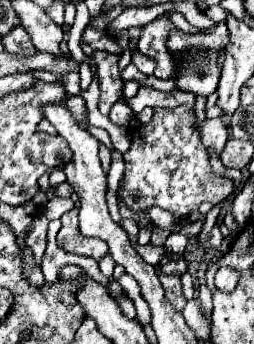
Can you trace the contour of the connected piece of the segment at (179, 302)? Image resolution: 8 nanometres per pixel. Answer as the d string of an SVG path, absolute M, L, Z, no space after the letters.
M157 267L157 273L159 273L159 281L165 289L165 297L167 301L173 305L175 311L183 311L185 307L185 297L181 293L181 277L179 275L167 275L161 271L161 267Z

